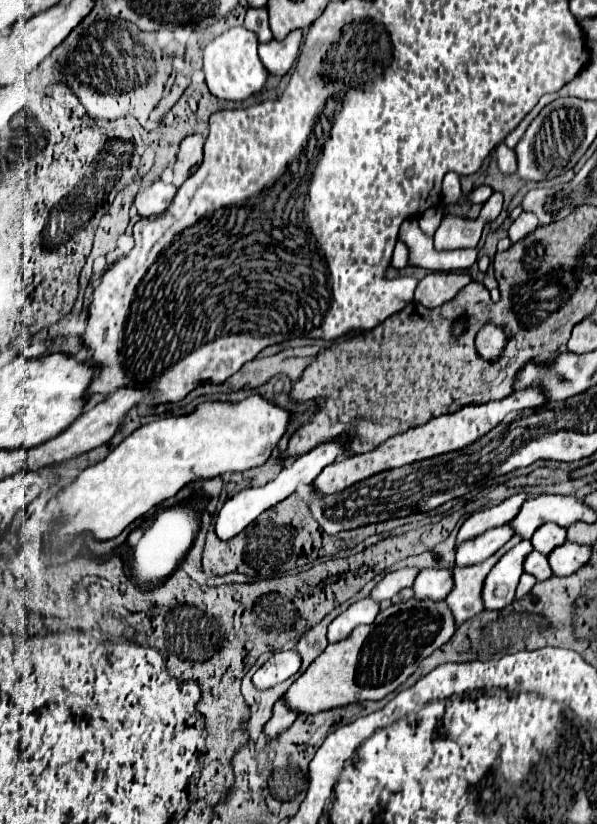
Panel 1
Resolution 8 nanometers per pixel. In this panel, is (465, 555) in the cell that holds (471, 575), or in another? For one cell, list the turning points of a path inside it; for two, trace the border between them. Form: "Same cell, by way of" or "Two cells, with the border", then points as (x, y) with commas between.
Two cells, with the border (456, 565), (466, 567), (484, 562), (496, 550), (502, 548), (514, 535)

